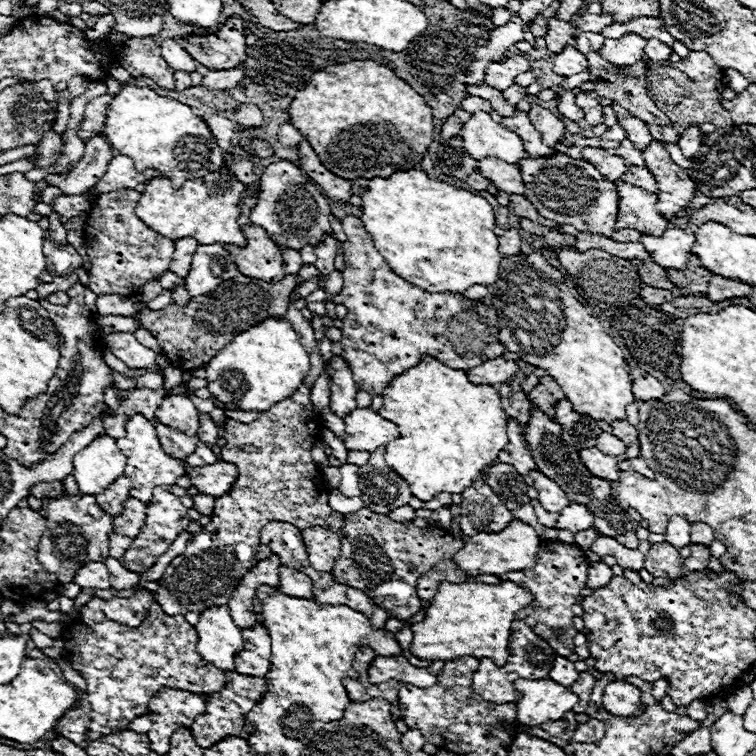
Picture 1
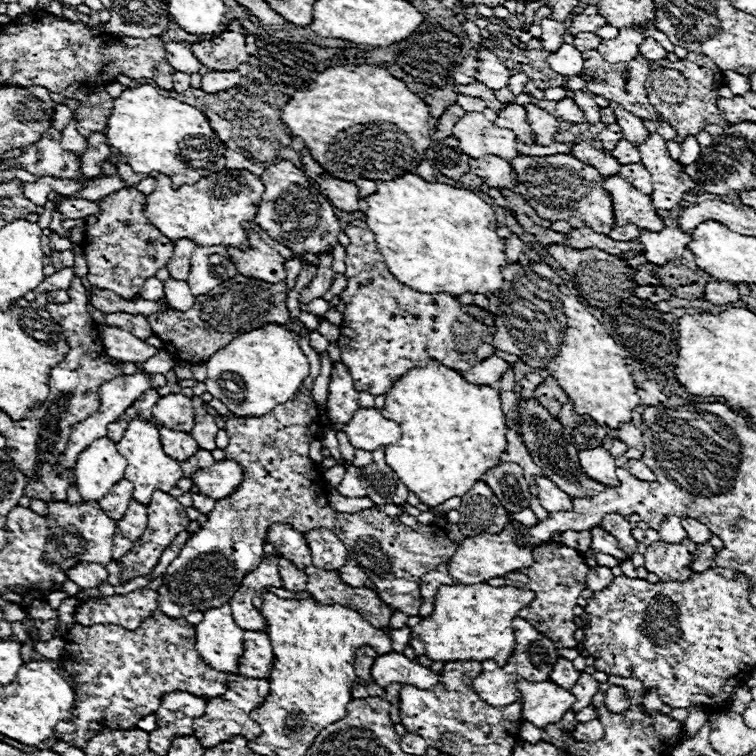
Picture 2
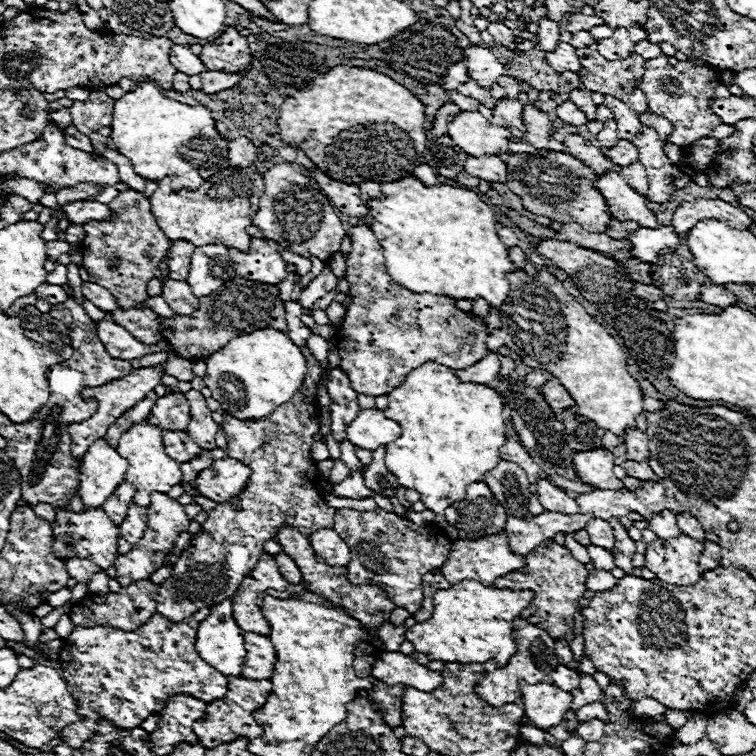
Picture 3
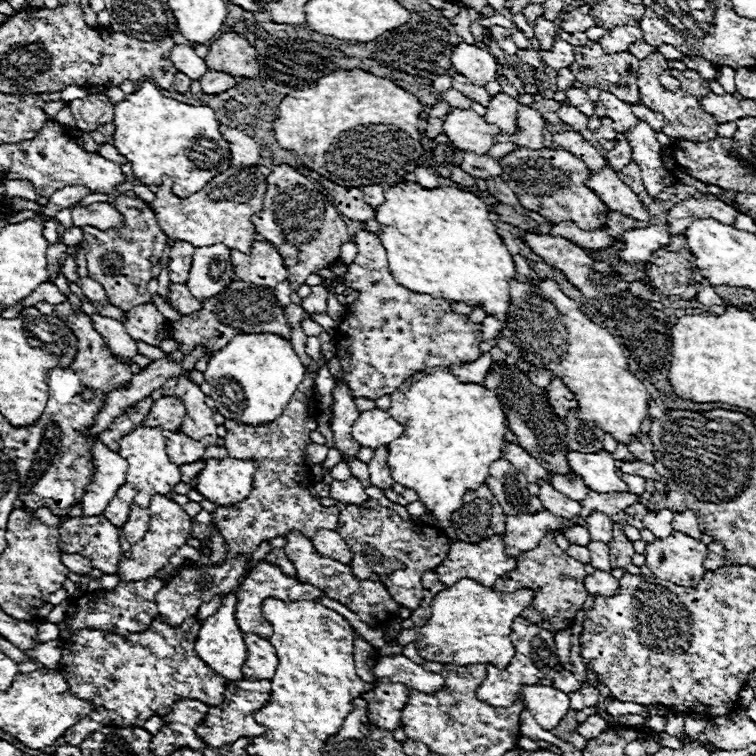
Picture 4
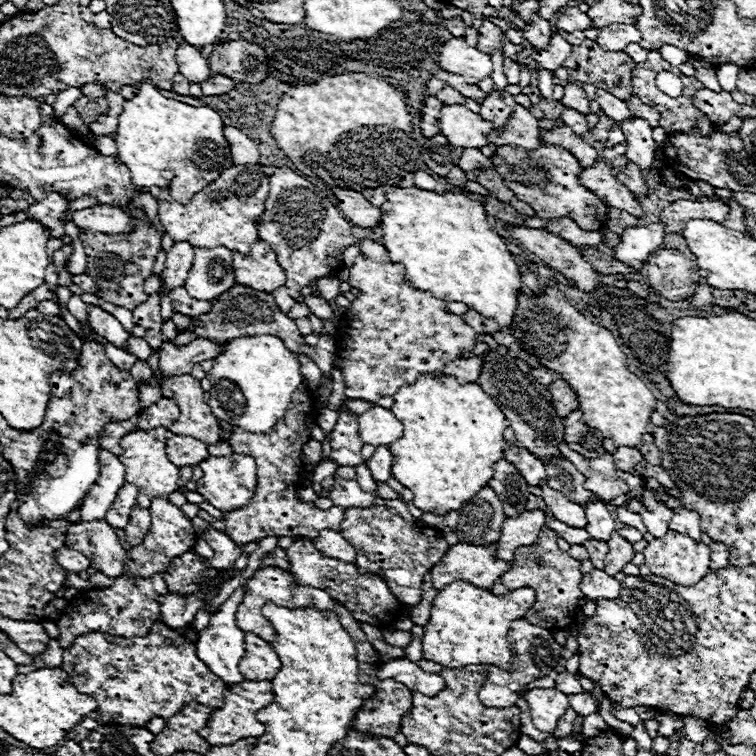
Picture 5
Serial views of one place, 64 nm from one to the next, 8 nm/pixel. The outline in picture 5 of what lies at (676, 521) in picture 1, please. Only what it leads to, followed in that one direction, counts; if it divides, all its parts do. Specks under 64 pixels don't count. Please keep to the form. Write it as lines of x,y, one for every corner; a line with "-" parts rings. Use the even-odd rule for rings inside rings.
648,488
644,490
642,496
644,496
644,508
646,510
642,510
640,516
644,520
644,526
654,538
660,538
668,532
668,524
670,524
670,518
674,512
670,508
666,508
662,502
658,502
654,498
654,492
650,492

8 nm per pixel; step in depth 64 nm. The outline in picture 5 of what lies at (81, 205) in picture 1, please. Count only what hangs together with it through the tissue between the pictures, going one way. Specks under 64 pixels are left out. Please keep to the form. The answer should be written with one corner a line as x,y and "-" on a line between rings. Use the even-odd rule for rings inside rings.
96,204
86,210
76,210
72,216
72,222
78,228
104,232
104,234
122,234
132,230
130,218
124,214
124,210
108,204

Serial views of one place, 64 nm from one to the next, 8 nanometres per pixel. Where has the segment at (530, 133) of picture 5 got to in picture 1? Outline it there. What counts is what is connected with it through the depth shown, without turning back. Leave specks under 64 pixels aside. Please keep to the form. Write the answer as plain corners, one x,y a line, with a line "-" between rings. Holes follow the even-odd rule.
532,106
530,120
532,120
532,126
542,134
544,144
556,146
558,142
562,142
562,138
566,134
566,124
558,116
554,116
550,110
540,108
540,106

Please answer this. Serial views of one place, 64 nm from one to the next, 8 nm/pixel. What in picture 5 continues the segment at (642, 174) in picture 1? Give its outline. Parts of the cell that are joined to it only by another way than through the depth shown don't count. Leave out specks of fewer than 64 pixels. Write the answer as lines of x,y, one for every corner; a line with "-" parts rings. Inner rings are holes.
628,162
622,172
618,172
618,180
628,188
632,190
634,194
646,194
646,182
644,182
644,176
640,172
640,168
634,164
634,162

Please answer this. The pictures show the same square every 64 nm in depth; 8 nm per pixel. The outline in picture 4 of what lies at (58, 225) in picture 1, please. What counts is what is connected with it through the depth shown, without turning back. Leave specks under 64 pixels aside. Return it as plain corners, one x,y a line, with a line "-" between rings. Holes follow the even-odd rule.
61,242
50,244
47,248
47,270
49,273
48,281
53,282
58,275
59,258
66,252
67,246

